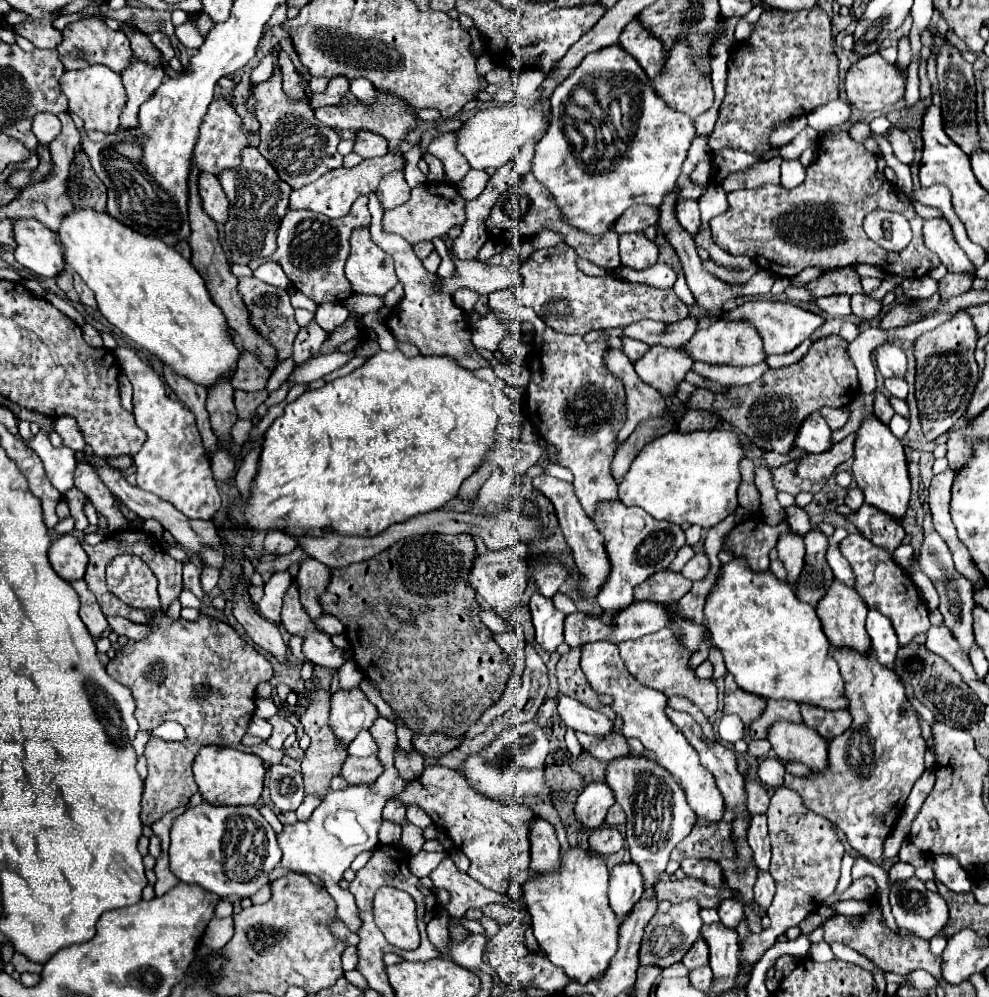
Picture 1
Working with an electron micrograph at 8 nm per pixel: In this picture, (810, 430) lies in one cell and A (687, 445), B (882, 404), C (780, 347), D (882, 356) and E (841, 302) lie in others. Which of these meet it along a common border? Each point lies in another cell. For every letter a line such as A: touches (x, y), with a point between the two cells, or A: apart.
A: apart
B: apart
C: apart
D: apart
E: apart

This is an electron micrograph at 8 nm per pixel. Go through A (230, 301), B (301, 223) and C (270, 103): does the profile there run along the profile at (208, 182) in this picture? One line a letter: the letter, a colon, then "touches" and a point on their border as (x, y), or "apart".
A: touches (200, 201)
B: apart
C: apart

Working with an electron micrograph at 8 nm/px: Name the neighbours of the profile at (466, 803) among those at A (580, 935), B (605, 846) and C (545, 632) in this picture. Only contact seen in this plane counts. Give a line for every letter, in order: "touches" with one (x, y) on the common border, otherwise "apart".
A: touches (526, 879)
B: apart
C: apart

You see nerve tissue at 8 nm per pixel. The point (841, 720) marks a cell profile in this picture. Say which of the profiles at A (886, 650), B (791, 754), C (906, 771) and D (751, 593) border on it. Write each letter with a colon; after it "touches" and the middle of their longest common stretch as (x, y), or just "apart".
A: apart
B: touches (816, 731)
C: touches (847, 728)
D: touches (822, 707)

